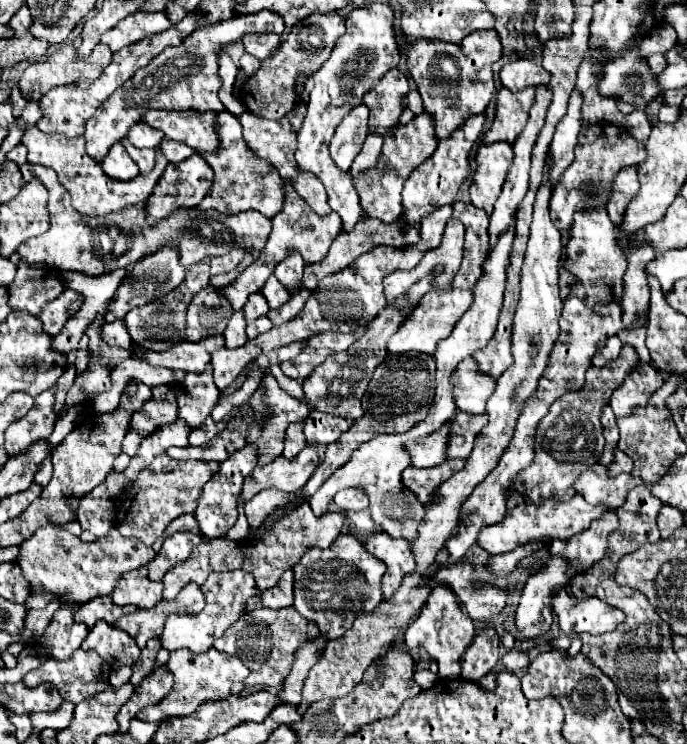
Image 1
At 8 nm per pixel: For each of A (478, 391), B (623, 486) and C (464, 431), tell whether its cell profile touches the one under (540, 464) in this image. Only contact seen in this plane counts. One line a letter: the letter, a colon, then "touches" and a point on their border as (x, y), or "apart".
A: apart
B: touches (582, 474)
C: apart

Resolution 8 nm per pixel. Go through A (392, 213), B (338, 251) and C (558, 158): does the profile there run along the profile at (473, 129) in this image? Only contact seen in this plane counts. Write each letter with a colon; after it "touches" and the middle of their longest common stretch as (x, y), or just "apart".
A: touches (409, 175)
B: touches (409, 223)
C: apart

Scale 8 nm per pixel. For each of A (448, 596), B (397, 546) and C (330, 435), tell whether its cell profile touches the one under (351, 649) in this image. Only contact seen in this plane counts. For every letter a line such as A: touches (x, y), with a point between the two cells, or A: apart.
A: touches (426, 599)
B: touches (399, 586)
C: apart

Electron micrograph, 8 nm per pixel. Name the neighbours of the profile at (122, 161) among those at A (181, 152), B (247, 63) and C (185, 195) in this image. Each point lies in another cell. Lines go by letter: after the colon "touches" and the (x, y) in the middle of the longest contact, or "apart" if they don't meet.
A: apart
B: apart
C: apart

